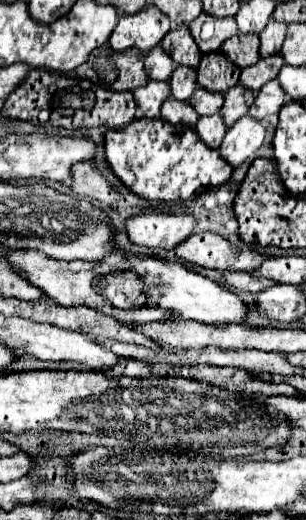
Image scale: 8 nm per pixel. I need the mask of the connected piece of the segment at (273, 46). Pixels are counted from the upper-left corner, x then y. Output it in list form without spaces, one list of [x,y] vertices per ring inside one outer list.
[[[269,21],[265,31],[261,31],[259,35],[259,55],[261,57],[269,57],[269,55],[275,55],[281,51],[281,43],[285,39],[285,33],[287,33],[287,23],[277,23],[277,21]]]

